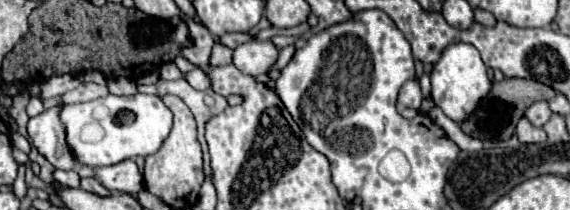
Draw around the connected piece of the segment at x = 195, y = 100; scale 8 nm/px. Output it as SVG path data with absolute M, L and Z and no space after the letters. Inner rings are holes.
M186 79L158 81L156 85L139 85L138 91L140 93L158 95L160 98L172 93L172 95L180 97L190 107L190 111L194 113L196 123L198 123L198 141L200 141L200 145L204 149L204 171L206 171L206 177L210 177L212 171L210 171L210 157L208 157L208 151L206 151L204 127L206 127L208 119L212 119L214 115L222 113L228 107L226 97L216 95L214 91L198 91Z

